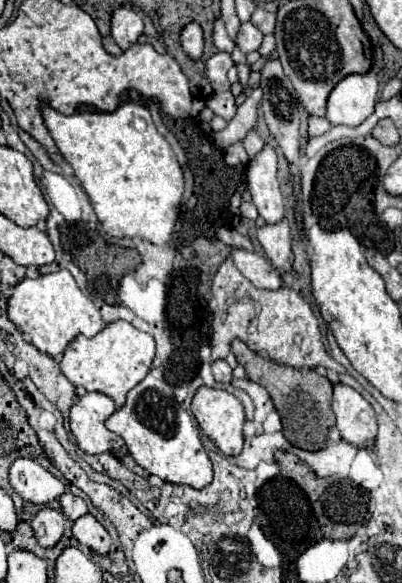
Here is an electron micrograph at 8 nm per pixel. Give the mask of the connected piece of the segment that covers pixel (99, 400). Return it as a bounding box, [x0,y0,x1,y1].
[71,392,125,454]

